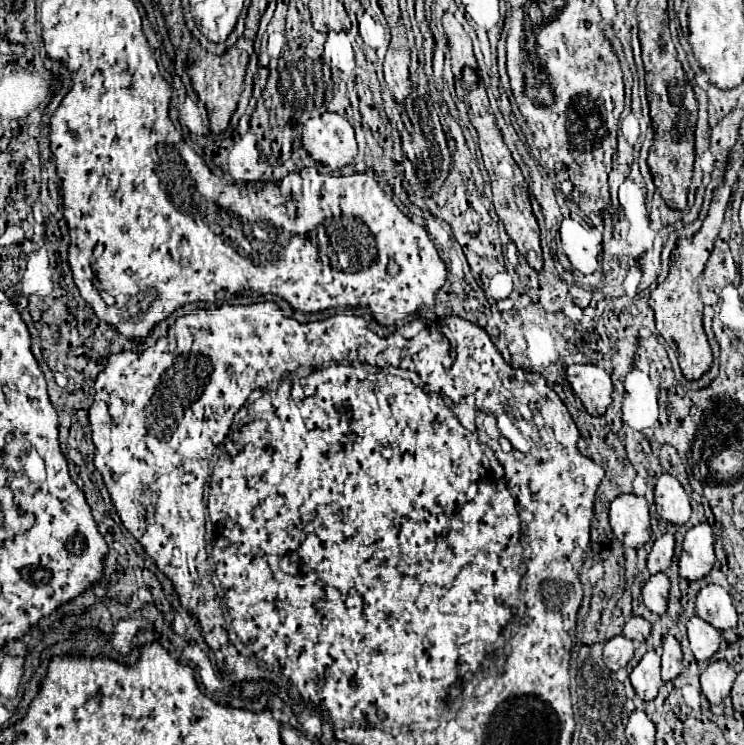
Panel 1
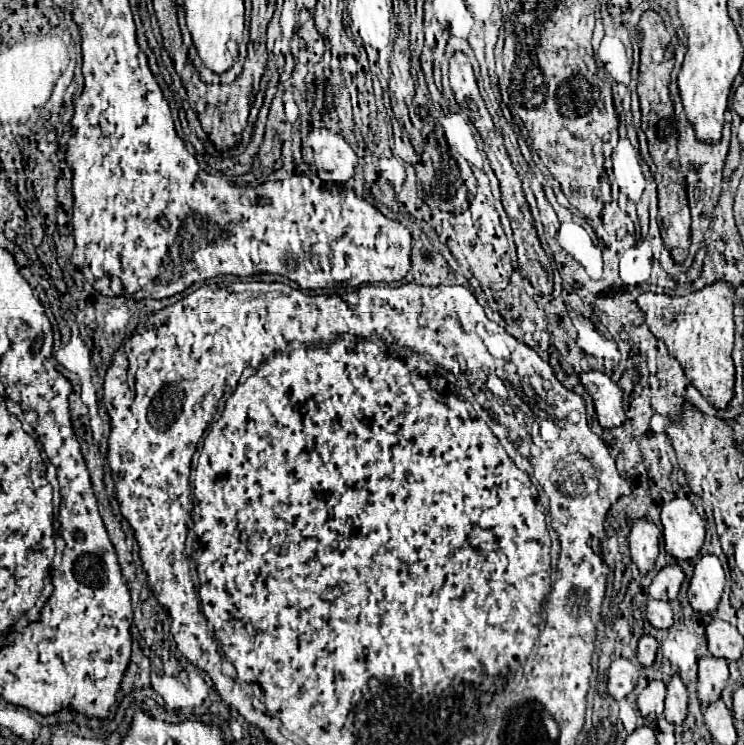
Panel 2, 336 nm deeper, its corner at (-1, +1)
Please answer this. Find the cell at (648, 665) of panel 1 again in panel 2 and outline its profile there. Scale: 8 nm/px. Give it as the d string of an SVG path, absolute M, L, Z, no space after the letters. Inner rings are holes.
M651 680L647 688L639 694L639 712L647 722L661 718L663 702L665 702L665 684L661 680Z

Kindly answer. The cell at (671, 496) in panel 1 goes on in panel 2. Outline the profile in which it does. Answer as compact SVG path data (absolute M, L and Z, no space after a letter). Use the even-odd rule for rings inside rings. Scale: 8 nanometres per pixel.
M675 498L661 510L665 550L677 560L691 560L705 542L705 520L687 498Z

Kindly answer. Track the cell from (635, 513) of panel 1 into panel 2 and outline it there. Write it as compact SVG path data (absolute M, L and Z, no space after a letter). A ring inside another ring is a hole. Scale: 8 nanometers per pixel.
M645 518L635 522L629 534L629 548L631 560L635 562L639 572L647 574L649 570L653 570L659 556L659 528Z

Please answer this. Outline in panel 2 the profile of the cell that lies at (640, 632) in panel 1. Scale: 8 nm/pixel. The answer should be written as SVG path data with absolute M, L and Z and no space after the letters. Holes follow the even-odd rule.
M643 636L639 640L639 650L637 650L637 660L643 666L651 666L655 662L655 654L657 654L657 640L653 636Z

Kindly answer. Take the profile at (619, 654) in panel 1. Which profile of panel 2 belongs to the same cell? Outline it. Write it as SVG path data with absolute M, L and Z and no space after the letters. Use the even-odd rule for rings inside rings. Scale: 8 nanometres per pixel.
M617 658L607 674L607 692L613 700L621 700L629 692L633 692L637 680L639 680L639 668L627 658Z

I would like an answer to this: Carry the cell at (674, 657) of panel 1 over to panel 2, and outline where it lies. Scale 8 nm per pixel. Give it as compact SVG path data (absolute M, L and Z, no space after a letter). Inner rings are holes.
M675 674L667 686L665 698L665 718L671 724L683 724L687 716L687 688L681 678Z

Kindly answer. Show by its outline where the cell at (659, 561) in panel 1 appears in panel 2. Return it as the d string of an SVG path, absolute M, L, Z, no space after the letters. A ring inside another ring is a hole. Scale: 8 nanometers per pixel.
M669 564L669 566L665 566L665 568L653 578L653 582L651 582L651 586L649 586L649 594L651 594L653 598L657 598L657 600L667 600L667 602L671 602L671 600L677 598L683 580L685 580L683 570L681 570L677 564Z

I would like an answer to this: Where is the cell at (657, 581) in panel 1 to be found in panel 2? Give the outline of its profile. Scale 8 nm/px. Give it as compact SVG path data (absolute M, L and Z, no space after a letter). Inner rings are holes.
M649 600L647 604L647 620L657 630L667 630L673 626L671 604L663 600Z

